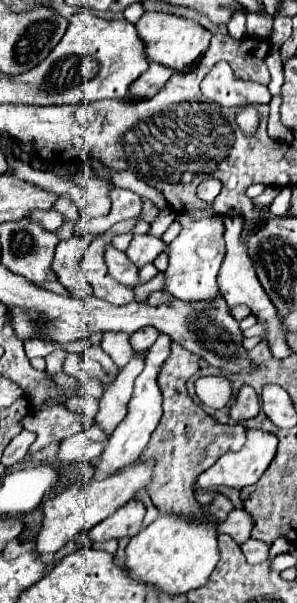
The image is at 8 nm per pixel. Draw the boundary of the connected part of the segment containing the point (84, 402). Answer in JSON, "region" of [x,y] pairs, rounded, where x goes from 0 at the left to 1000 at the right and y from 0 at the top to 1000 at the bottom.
{"region":[[[259,655],[259,658],[239,658],[232,665],[219,665],[212,672],[246,685],[279,688],[293,695],[293,701],[320,701],[320,688],[333,685],[333,662],[313,655]]]}

